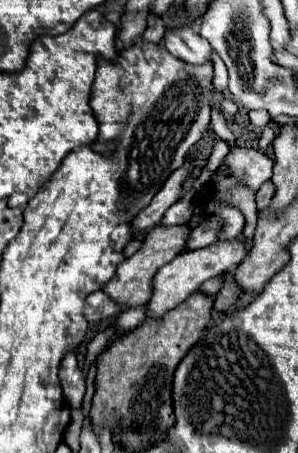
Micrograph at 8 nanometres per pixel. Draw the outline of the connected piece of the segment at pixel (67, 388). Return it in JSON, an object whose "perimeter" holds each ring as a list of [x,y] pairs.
{"perimeter":[[[67,352],[65,360],[59,366],[59,382],[63,388],[63,396],[71,408],[77,408],[85,396],[85,384],[81,378],[81,370],[77,366],[75,352]]]}

